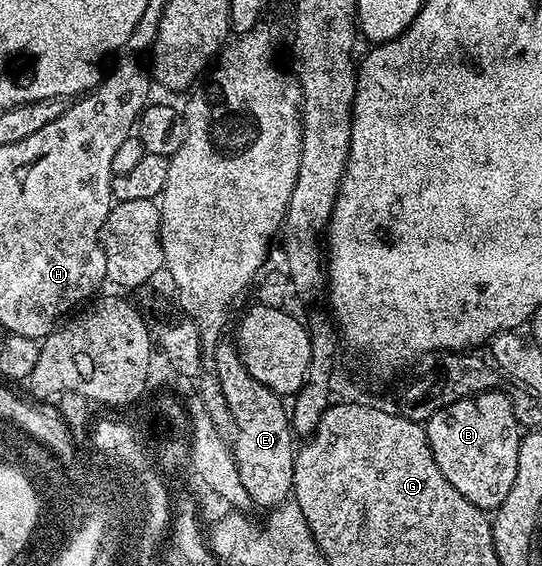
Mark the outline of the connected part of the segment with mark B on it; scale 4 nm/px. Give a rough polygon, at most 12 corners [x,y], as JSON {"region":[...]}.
{"region":[[503,389],[425,421],[441,475],[491,513],[517,477],[520,420]]}

